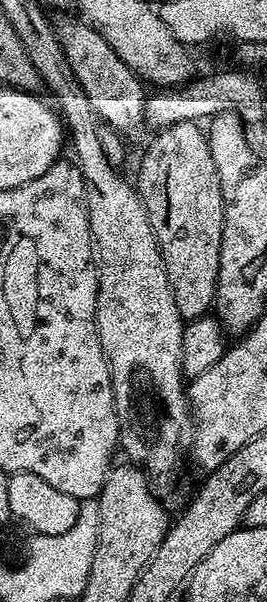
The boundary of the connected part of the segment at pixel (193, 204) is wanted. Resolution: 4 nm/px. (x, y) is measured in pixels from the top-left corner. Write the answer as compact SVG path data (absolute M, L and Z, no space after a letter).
M197 121L176 122L157 131L154 143L142 158L136 187L148 212L152 232L164 260L164 272L176 300L176 308L183 320L204 318L215 305L217 274L220 268L221 233L224 232L224 200L221 198L220 176L212 160L207 131Z

